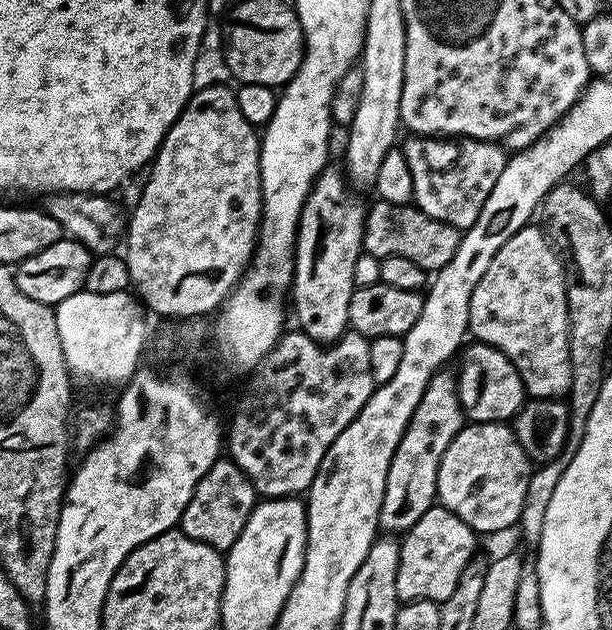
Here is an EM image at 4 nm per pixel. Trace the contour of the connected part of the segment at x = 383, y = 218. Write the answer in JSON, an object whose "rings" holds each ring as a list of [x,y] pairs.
{"rings":[[[381,200],[375,201],[375,203],[375,206],[371,205],[366,212],[366,227],[362,237],[362,249],[365,253],[376,256],[380,260],[388,256],[404,256],[408,260],[420,264],[420,268],[424,268],[428,272],[437,272],[440,268],[444,268],[444,264],[448,264],[448,260],[452,260],[452,256],[456,256],[456,248],[460,248],[463,231],[458,230],[452,224],[432,220],[432,216],[428,216],[413,204],[401,206]]]}

